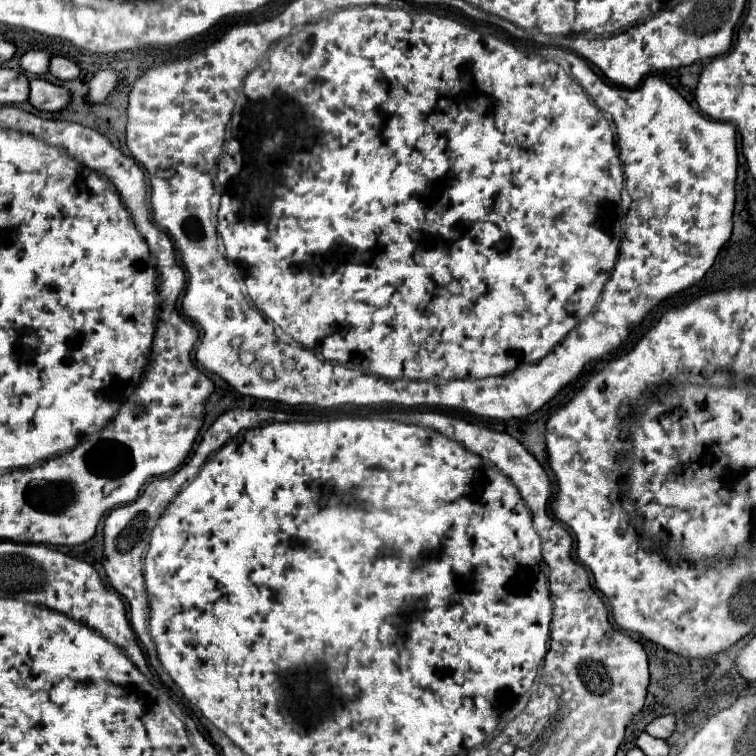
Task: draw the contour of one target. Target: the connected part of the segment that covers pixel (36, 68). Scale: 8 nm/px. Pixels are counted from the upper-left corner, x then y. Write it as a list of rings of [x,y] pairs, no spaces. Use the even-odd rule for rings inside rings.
[[[30,50],[20,58],[20,68],[24,72],[32,72],[32,74],[48,72],[48,64],[50,64],[50,56],[42,50]]]

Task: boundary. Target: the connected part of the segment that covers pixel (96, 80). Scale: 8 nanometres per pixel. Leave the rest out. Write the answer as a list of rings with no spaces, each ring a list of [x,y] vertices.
[[[100,70],[92,80],[90,80],[90,100],[92,102],[104,102],[108,98],[108,94],[114,90],[118,82],[118,76],[114,70]]]

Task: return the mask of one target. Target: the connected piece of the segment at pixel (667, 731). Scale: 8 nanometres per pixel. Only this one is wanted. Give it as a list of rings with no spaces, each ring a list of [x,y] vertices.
[[[668,714],[668,716],[658,716],[658,718],[654,718],[654,720],[646,726],[646,732],[648,732],[650,736],[654,736],[654,738],[662,738],[662,740],[670,738],[670,734],[674,732],[674,716]]]

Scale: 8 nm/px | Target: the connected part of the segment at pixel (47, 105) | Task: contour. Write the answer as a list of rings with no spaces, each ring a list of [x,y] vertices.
[[[36,78],[30,82],[28,102],[42,112],[58,112],[70,102],[70,92],[58,84]]]

